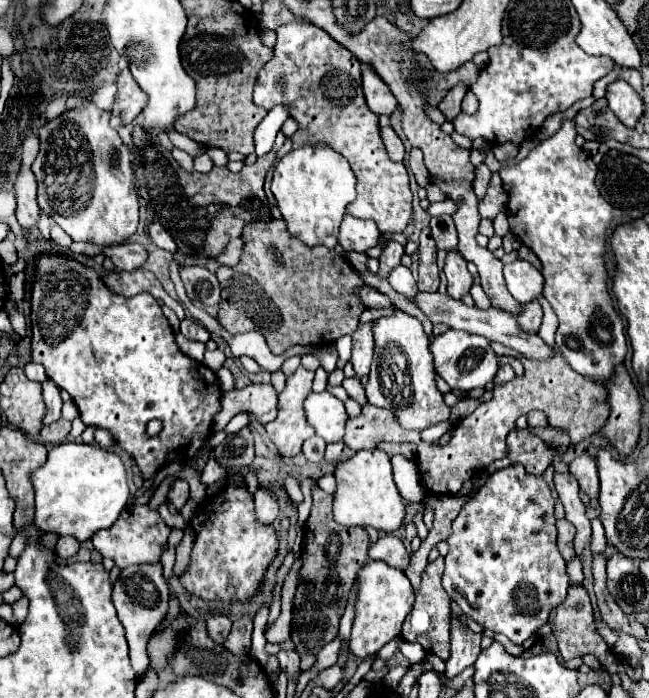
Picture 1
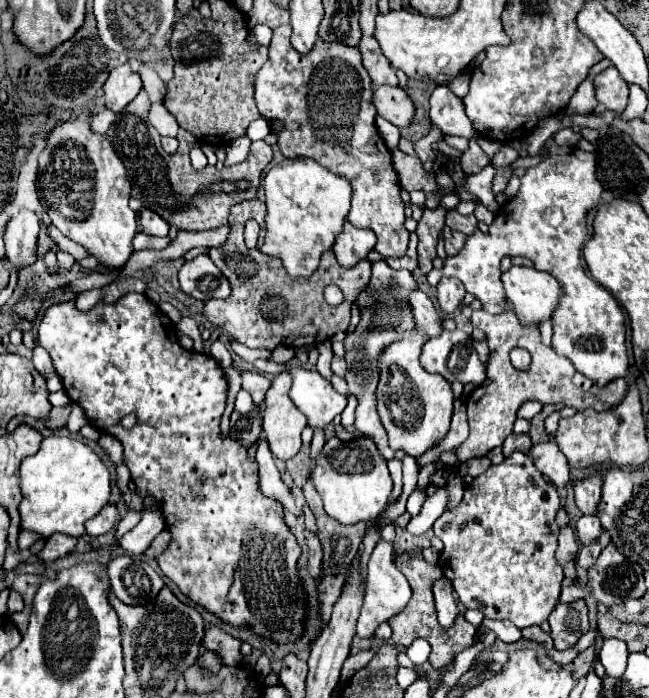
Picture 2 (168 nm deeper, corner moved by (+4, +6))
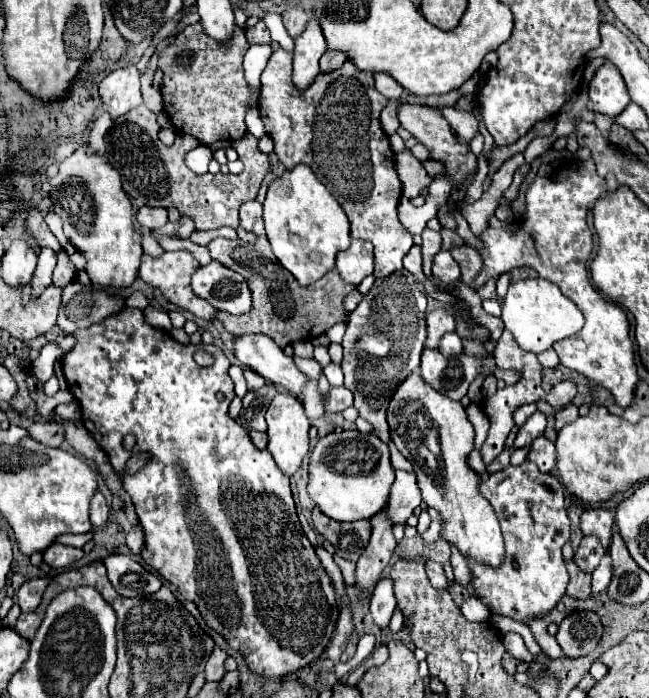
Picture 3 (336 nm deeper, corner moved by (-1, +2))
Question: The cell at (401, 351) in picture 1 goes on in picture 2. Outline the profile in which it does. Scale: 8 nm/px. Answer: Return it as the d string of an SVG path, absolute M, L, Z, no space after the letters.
M414 326L414 330L402 330L400 340L388 344L378 356L380 382L376 388L376 406L382 426L388 432L390 446L394 450L404 450L414 458L444 438L454 402L450 384L440 378L440 374L428 374L420 364L420 348L426 340L428 334Z

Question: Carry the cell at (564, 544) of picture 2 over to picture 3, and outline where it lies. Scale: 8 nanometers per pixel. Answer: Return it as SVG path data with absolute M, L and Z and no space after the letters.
M567 562L567 572L569 572L569 586L567 586L567 594L571 598L587 598L591 594L591 576L583 574L575 562Z

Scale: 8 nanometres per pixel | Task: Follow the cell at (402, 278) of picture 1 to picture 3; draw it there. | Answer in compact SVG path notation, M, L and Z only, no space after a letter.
M449 332L445 334L445 338L441 338L441 348L439 352L443 356L457 356L463 352L463 344L461 344L461 338L455 334L455 332Z

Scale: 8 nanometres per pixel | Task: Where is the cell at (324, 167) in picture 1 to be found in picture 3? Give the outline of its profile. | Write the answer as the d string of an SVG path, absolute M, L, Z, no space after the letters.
M295 166L269 184L263 220L273 254L301 286L309 286L333 270L337 252L347 250L351 244L345 212L307 166Z

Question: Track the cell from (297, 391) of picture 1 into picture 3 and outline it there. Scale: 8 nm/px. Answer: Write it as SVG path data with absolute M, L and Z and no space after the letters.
M279 392L271 400L265 418L267 418L267 426L269 426L269 430L267 430L267 436L269 436L267 450L275 458L277 466L281 468L281 472L285 472L287 476L293 476L297 472L297 468L301 466L301 460L309 452L309 436L307 436L307 432L309 432L311 424L307 424L303 404L301 404L299 398L291 396L289 392Z

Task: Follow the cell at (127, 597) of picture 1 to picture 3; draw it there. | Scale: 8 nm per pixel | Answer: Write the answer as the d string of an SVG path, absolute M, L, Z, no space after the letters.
M111 554L103 562L107 566L109 582L121 596L127 596L127 598L145 596L161 588L161 580L153 572L145 570L131 556Z

